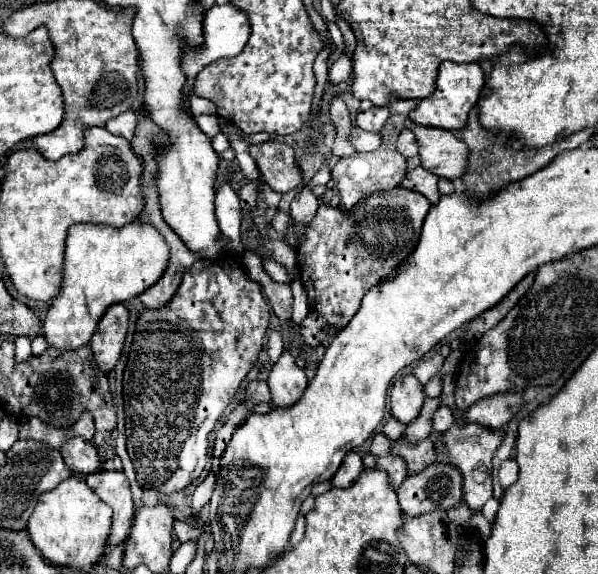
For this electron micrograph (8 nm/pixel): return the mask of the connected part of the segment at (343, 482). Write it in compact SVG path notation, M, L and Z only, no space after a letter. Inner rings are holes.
M350 451L350 453L346 455L344 463L340 465L338 473L332 477L332 485L334 485L334 487L350 487L350 485L360 477L362 467L364 467L362 457L356 455L354 451ZM356 465L358 465L358 471L356 471Z

